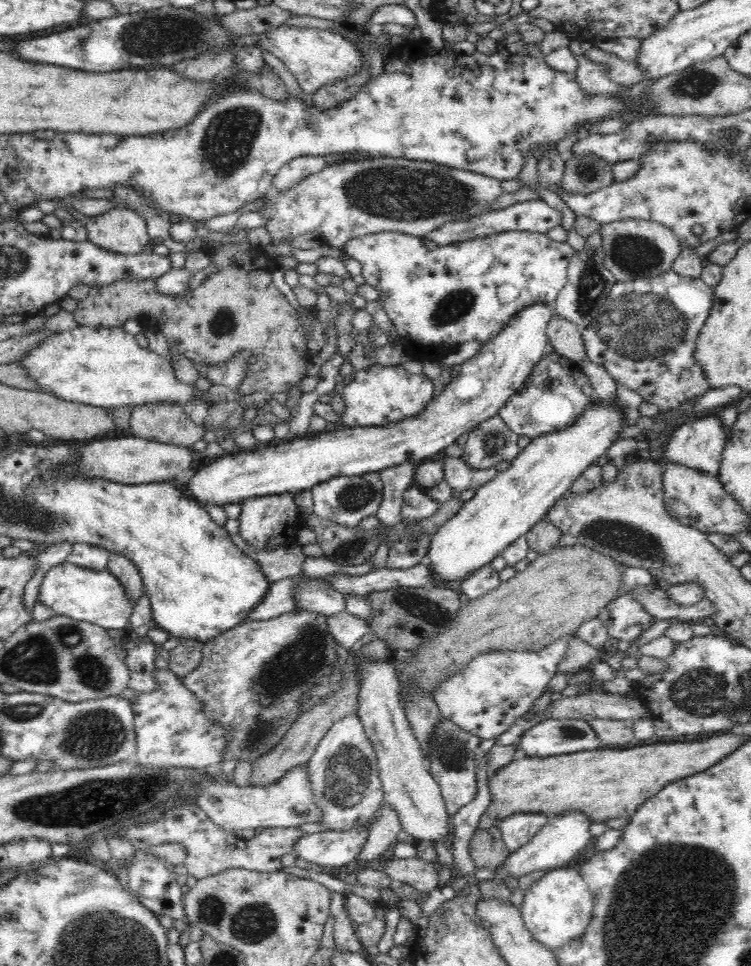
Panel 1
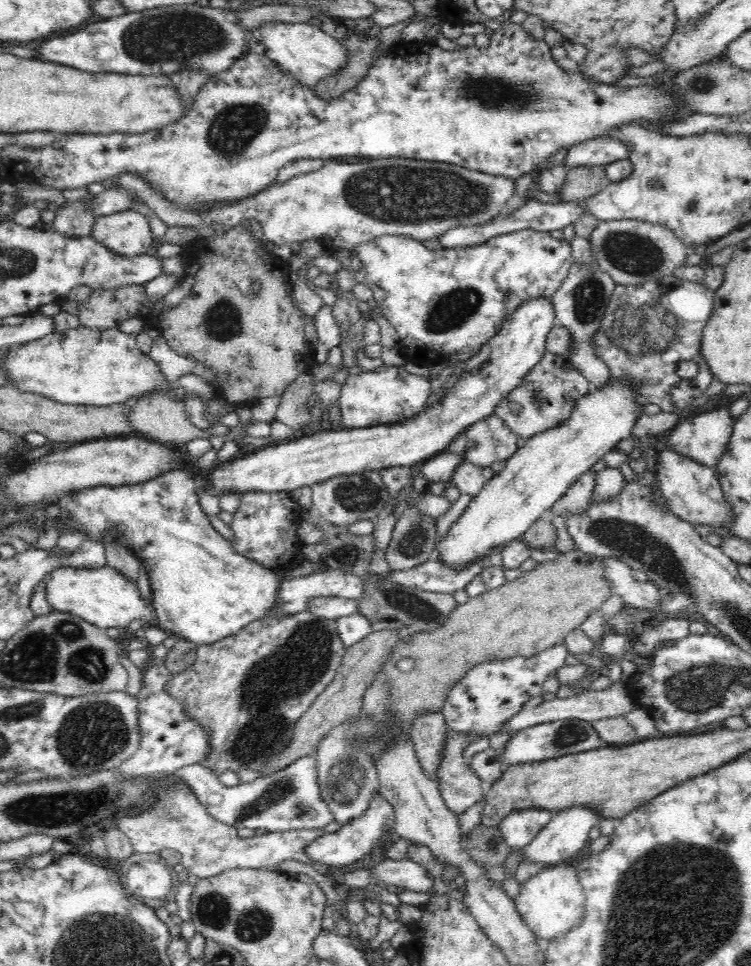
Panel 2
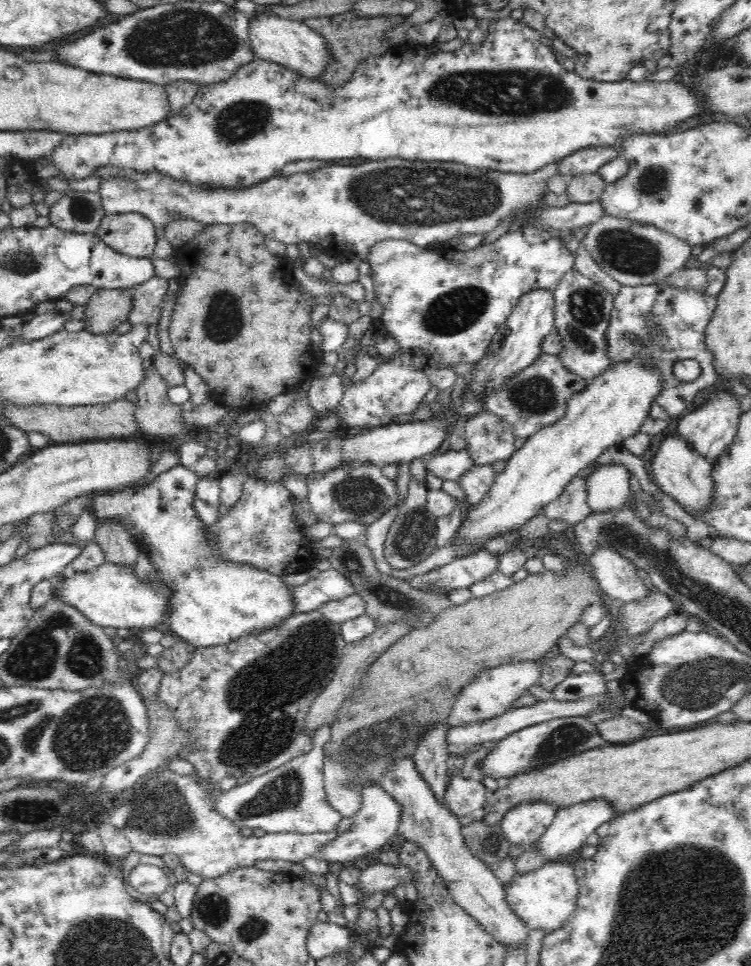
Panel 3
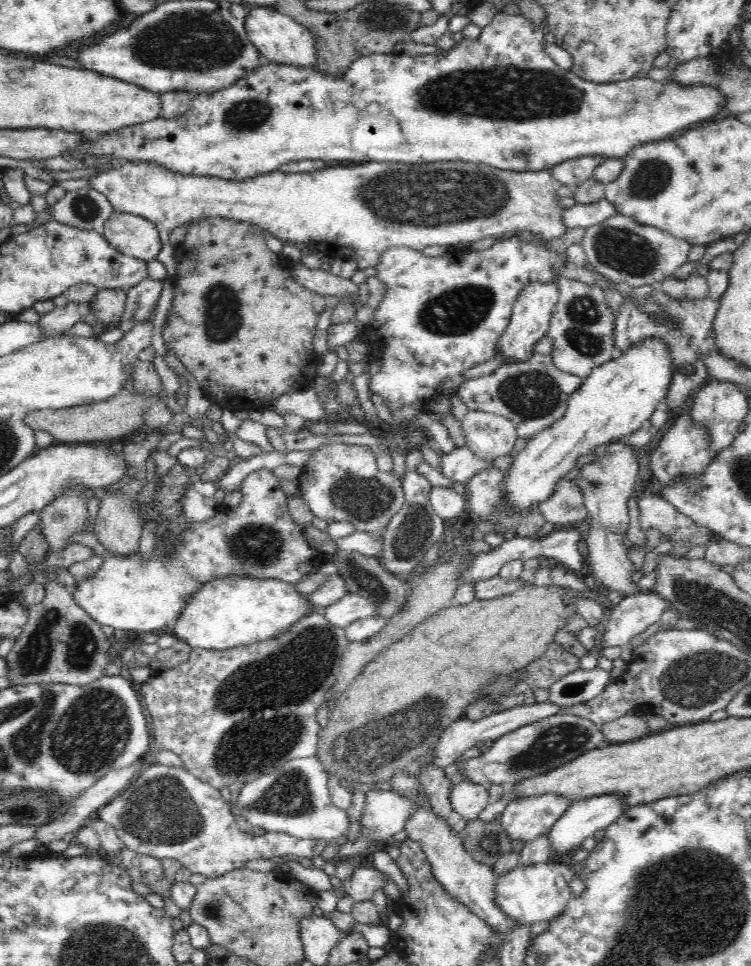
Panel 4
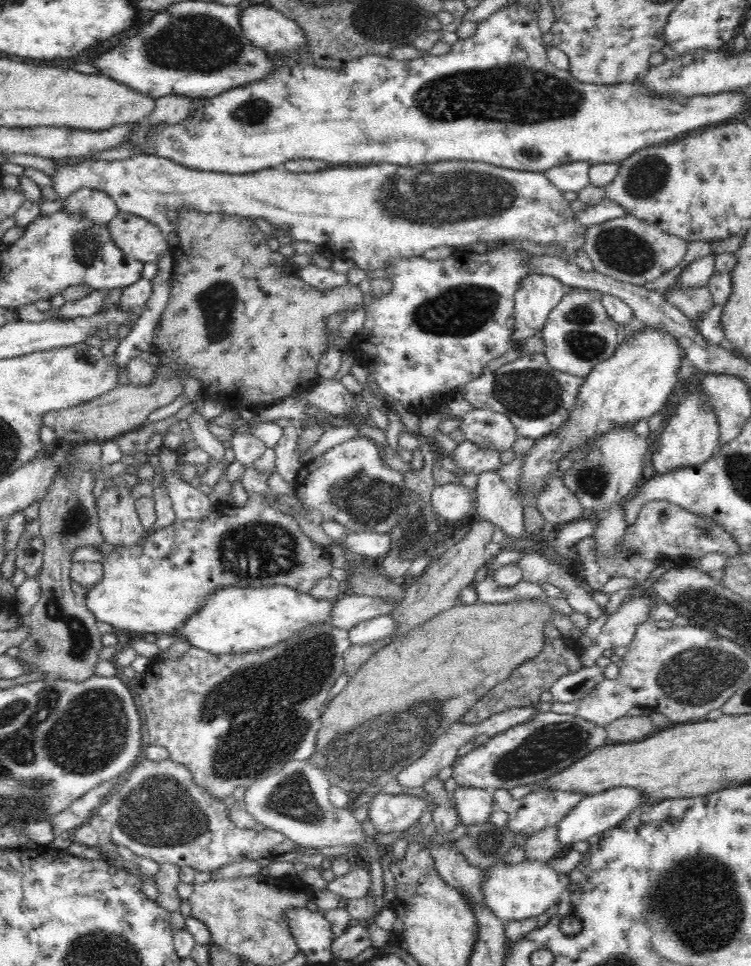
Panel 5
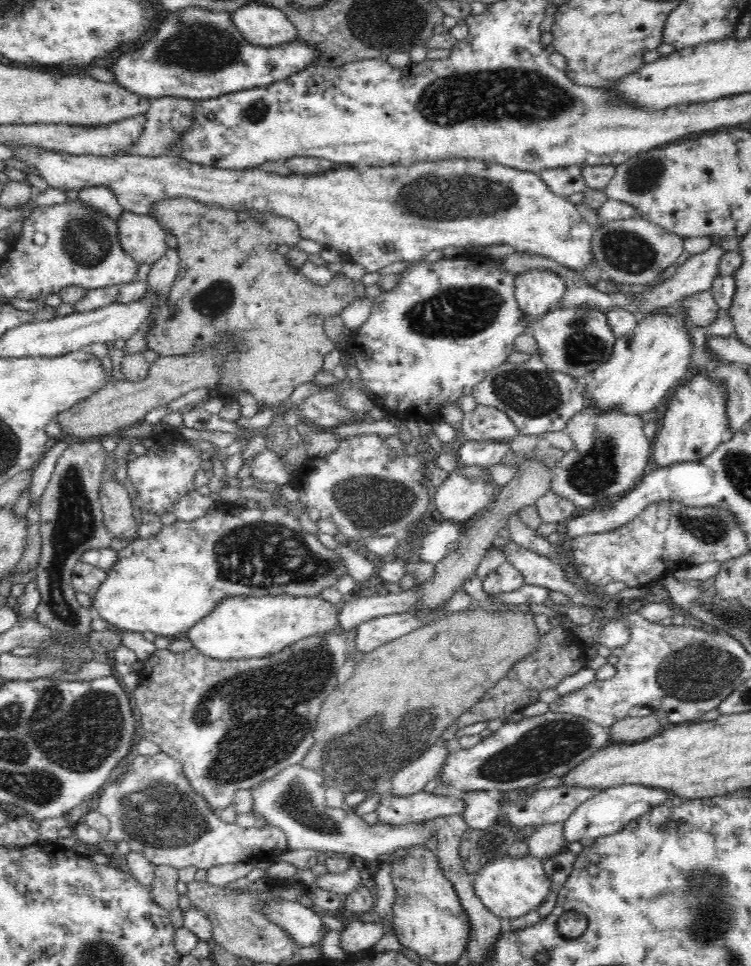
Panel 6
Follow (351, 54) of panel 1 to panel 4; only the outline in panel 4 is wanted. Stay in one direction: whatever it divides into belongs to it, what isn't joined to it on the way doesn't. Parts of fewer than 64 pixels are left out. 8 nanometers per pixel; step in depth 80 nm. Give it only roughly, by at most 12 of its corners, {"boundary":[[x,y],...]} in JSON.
{"boundary":[[273,6],[245,18],[260,64],[314,67],[314,35]]}

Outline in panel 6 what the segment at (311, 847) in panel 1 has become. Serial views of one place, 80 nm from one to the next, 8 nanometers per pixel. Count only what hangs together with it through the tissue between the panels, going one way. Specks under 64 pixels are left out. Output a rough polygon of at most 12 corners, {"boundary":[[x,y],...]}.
{"boundary":[[426,791],[383,795],[378,820],[391,825],[462,815],[462,796]]}

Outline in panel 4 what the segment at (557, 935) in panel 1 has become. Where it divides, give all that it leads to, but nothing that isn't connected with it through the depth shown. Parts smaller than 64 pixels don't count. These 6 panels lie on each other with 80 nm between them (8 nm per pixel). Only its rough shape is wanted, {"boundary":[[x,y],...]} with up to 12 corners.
{"boundary":[[519,864],[497,875],[495,901],[531,926],[573,897],[574,869]]}

